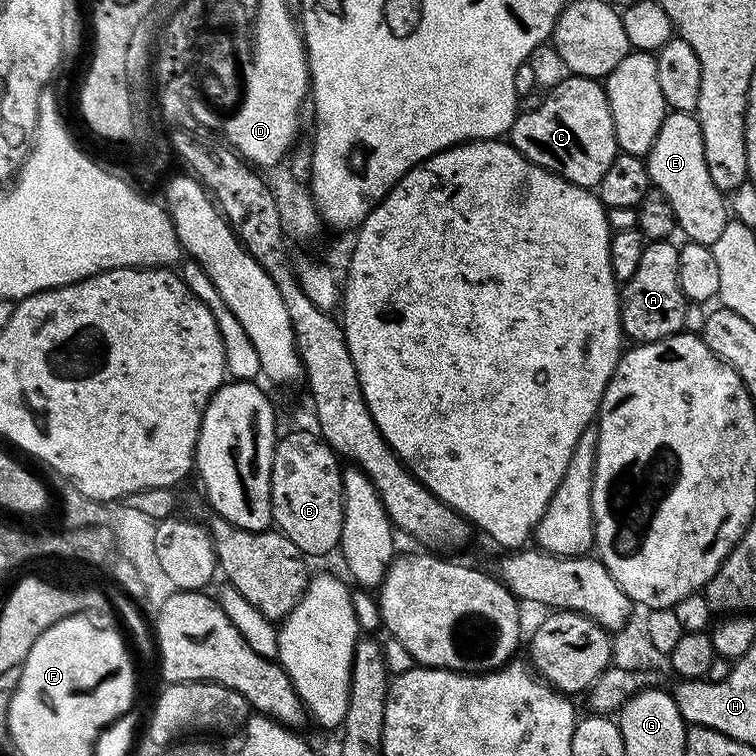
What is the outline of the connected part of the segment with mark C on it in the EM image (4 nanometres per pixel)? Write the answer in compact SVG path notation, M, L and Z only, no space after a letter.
M565 75L565 80L529 112L521 111L512 124L510 142L526 159L556 173L563 180L595 189L617 154L614 118L599 79Z

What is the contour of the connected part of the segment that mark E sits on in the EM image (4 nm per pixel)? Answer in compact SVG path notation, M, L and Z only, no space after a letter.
M669 111L662 130L658 130L658 138L654 138L654 146L648 151L646 163L655 191L666 194L670 206L674 206L679 231L684 231L694 244L711 246L718 241L730 219L730 204L725 193L714 186L710 170L706 170L702 126L693 113Z

